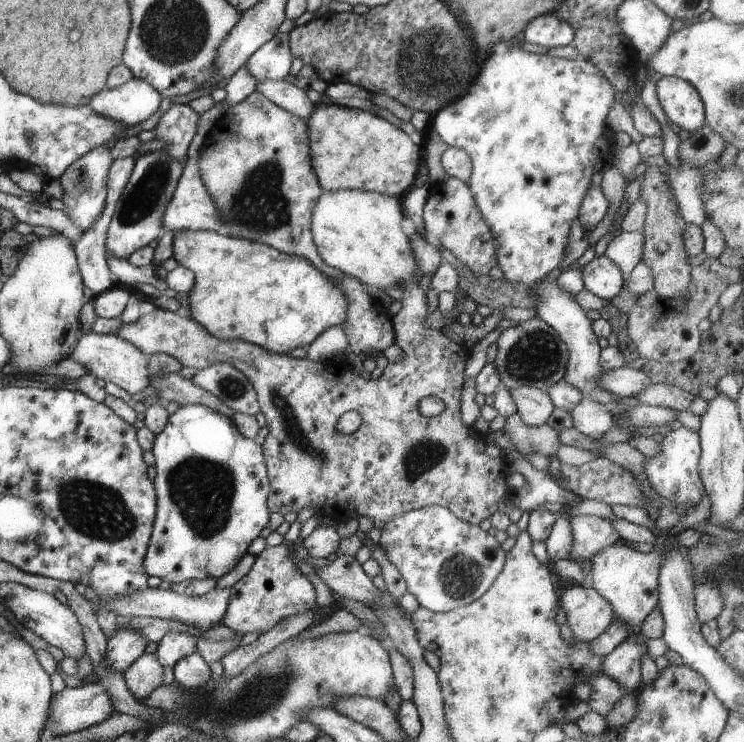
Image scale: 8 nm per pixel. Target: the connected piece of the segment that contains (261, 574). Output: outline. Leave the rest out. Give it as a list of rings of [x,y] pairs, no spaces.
[[[284,542],[266,546],[255,558],[250,570],[229,588],[231,594],[221,625],[235,632],[259,632],[271,629],[283,618],[303,614],[315,607],[315,589],[304,570],[298,569],[290,558],[291,550]]]

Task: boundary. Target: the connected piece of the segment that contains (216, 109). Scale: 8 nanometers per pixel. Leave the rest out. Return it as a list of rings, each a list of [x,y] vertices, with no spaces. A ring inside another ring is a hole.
[[[215,102],[214,105],[198,115],[197,118],[197,128],[189,146],[187,146],[187,160],[184,162],[184,167],[177,180],[177,186],[165,206],[165,212],[161,216],[161,226],[163,226],[163,231],[165,230],[210,230],[215,231],[217,234],[225,235],[225,222],[221,222],[221,214],[217,214],[215,206],[213,206],[213,200],[209,198],[201,178],[199,178],[199,170],[197,164],[198,149],[202,145],[204,138],[207,136],[211,126],[213,126],[216,119],[219,119],[226,111],[227,106],[223,106],[221,102]]]

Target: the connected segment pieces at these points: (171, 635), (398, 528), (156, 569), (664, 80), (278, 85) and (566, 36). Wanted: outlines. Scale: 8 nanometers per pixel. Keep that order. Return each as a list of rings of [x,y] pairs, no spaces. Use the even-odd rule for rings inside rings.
[[[166,632],[157,642],[157,650],[154,652],[157,662],[159,662],[163,668],[165,668],[165,666],[172,668],[180,658],[185,658],[188,654],[196,651],[196,639],[193,635],[182,632]]]
[[[431,505],[410,510],[389,520],[380,528],[378,546],[383,550],[387,560],[399,570],[406,582],[407,593],[413,594],[418,606],[431,612],[447,612],[453,608],[467,606],[475,602],[491,586],[491,582],[501,572],[505,553],[497,540],[479,525],[455,518],[446,508]]]
[[[181,406],[168,416],[165,428],[154,436],[151,448],[155,467],[152,480],[156,509],[151,536],[143,558],[143,574],[175,584],[187,579],[219,578],[229,572],[247,545],[259,536],[270,512],[266,505],[269,481],[262,446],[241,436],[229,418],[203,406]]]
[[[663,76],[655,86],[659,106],[673,124],[690,131],[704,123],[700,94],[689,82],[673,76]]]
[[[259,80],[255,84],[255,90],[259,94],[263,94],[267,100],[270,100],[275,106],[287,110],[287,112],[301,118],[309,118],[309,114],[313,112],[313,104],[305,92],[297,86],[287,82],[286,80]]]
[[[545,12],[535,16],[523,30],[524,42],[537,44],[543,48],[559,48],[571,44],[574,37],[573,28],[559,20],[554,12]]]

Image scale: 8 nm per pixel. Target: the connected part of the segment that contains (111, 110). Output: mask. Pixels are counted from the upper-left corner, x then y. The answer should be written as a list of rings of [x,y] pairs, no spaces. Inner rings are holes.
[[[131,77],[127,82],[109,90],[101,89],[89,98],[88,105],[97,114],[111,118],[121,126],[133,126],[153,114],[161,95],[140,78]]]

